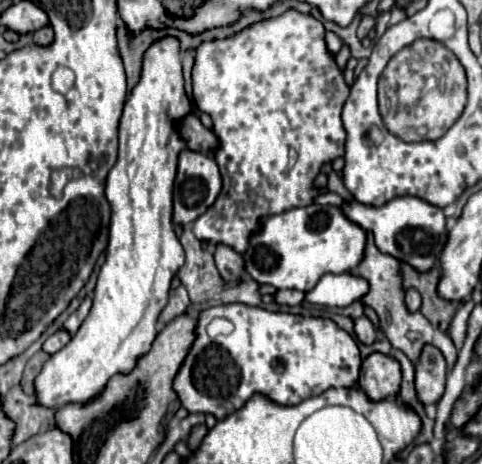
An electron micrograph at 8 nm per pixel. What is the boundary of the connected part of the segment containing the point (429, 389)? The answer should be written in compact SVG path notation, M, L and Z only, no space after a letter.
M425 344L417 364L415 364L415 388L417 398L423 404L435 404L445 390L447 364L437 348Z

